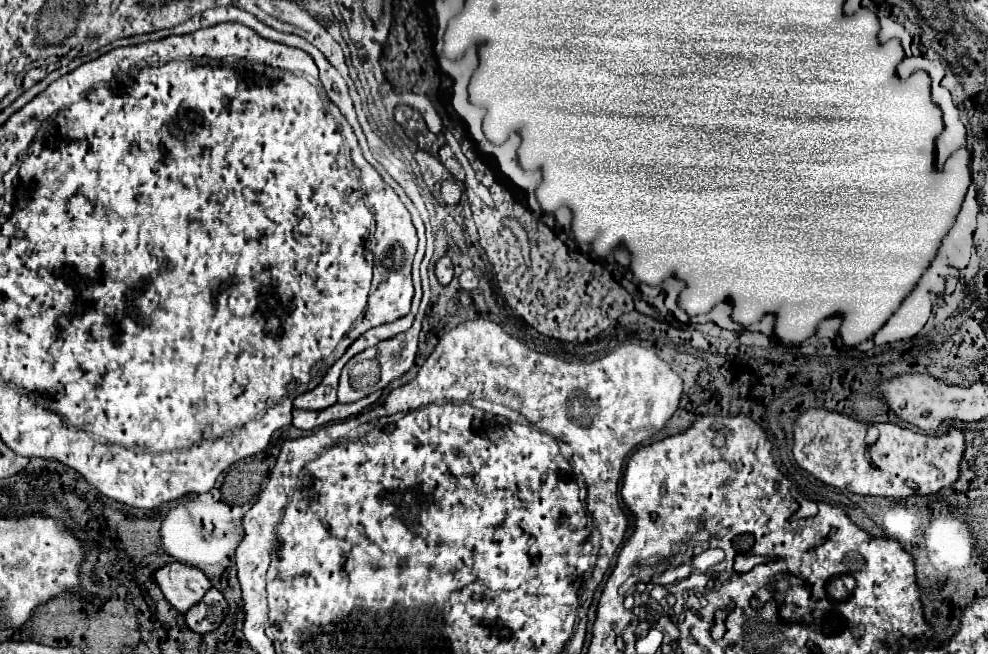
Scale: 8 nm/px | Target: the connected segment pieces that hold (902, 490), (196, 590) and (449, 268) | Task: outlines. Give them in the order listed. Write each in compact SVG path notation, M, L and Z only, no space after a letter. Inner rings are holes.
M807 408L793 422L795 462L817 480L861 496L905 498L911 494L911 484L919 488L919 494L951 486L959 476L963 450L963 434L955 428L947 428L939 436L927 436L891 422L871 426L825 408Z
M171 562L159 568L155 578L163 596L183 614L203 598L207 588L211 588L209 578L199 568L181 562Z
M443 256L441 260L437 260L437 264L435 264L435 276L437 276L437 280L441 284L449 284L451 282L451 278L453 278L453 264L451 264L451 260L447 256Z

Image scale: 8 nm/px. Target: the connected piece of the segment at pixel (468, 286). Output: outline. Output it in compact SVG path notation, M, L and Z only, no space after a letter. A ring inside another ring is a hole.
M463 270L459 276L459 284L463 290L473 290L477 288L477 276L473 270Z

